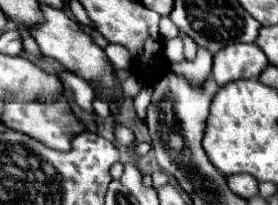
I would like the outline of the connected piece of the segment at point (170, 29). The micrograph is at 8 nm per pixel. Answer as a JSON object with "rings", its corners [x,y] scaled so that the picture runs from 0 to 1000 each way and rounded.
{"rings":[[[583,83],[572,112],[572,156],[586,210],[644,176],[644,141],[608,83]]]}

